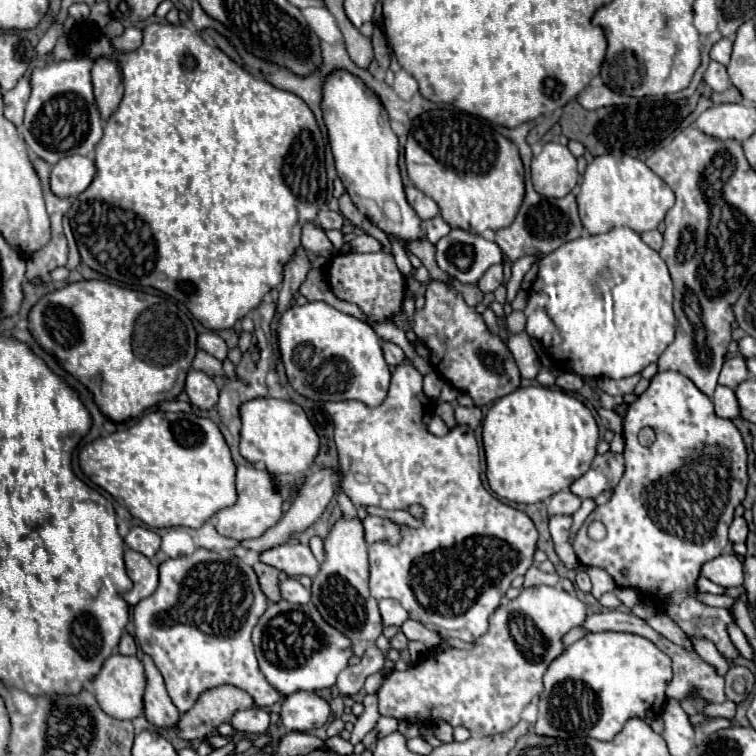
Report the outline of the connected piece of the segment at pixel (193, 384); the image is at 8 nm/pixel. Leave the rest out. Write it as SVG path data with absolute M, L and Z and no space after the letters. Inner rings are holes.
M191 370L187 374L185 392L189 396L189 402L201 410L211 410L219 400L219 390L215 382L199 370Z

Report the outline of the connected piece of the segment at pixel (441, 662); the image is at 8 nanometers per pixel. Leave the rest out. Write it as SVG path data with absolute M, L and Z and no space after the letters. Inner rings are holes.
M533 586L523 588L515 600L503 602L489 620L489 632L475 640L471 650L449 648L435 656L413 664L409 670L393 670L385 684L379 688L379 714L393 716L397 720L421 718L425 724L433 724L437 718L447 720L451 726L465 726L473 736L485 736L495 732L505 732L521 720L521 710L541 694L543 674L547 666L563 652L561 638L571 628L581 626L585 620L585 604L571 596L569 592L553 586Z

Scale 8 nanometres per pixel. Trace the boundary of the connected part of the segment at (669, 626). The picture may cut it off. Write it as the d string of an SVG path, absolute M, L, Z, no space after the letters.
M659 612L659 614L651 616L651 618L647 618L645 622L647 622L653 630L657 630L661 636L665 636L667 640L671 640L673 644L677 644L677 646L681 646L681 648L685 648L685 650L693 650L693 644L691 644L691 640L687 638L687 634L685 634L667 614Z

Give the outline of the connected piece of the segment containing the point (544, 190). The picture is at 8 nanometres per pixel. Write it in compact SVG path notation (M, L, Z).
M559 142L543 144L541 154L533 156L531 164L533 186L541 196L561 198L577 186L577 160L567 146Z

